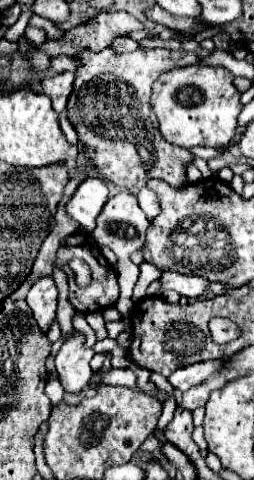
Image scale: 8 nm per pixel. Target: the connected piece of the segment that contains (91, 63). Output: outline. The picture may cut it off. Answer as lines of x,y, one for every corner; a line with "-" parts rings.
108,46
100,52
84,48
74,60
78,64
74,72
76,80
66,104
66,114
78,132
80,144
88,150
98,176
134,196
150,178
166,180
172,186
184,186
184,164
192,160
192,154
162,140
158,130
154,130
148,112
152,82
168,70
196,64
198,56
166,48
136,48
134,52
116,54

